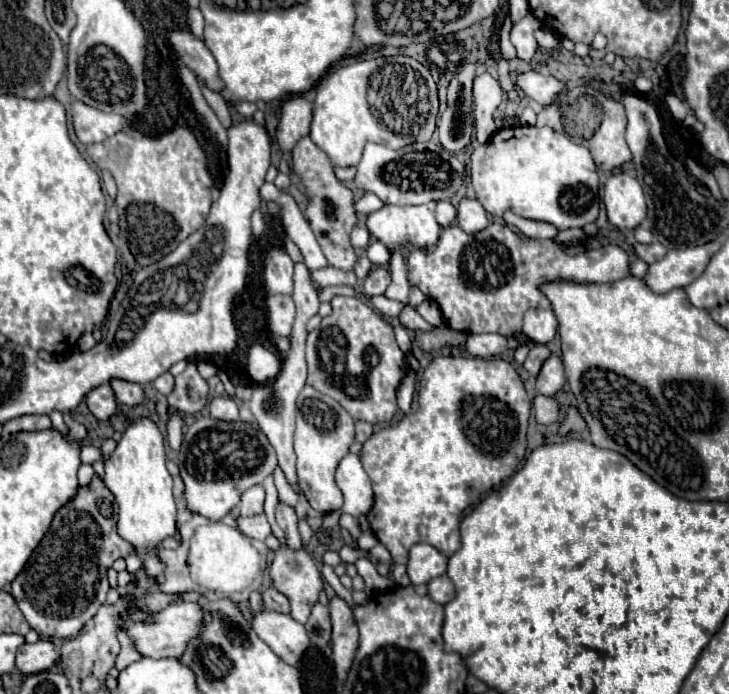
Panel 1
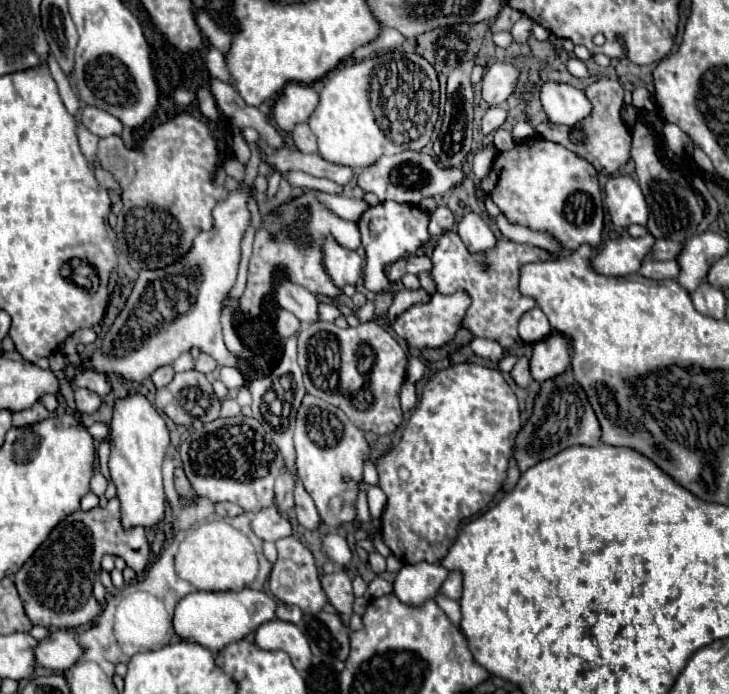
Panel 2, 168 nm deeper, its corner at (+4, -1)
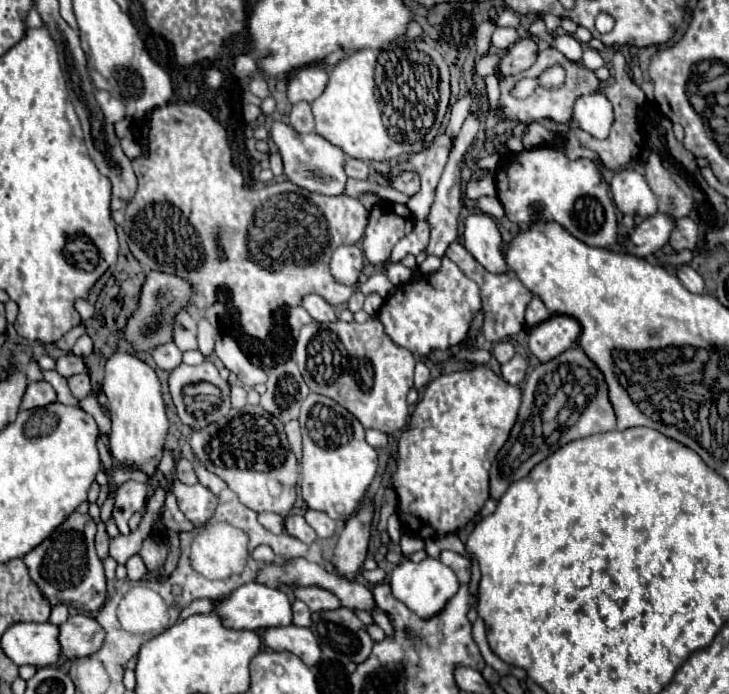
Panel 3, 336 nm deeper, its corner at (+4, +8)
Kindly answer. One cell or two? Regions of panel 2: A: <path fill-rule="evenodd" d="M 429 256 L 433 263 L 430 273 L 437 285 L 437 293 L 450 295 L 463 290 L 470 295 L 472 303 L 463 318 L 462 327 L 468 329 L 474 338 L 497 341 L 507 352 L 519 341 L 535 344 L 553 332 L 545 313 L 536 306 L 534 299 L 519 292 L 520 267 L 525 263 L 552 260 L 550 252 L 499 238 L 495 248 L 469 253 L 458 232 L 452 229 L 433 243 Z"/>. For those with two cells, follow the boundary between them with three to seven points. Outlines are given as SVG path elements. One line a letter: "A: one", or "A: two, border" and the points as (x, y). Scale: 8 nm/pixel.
A: two, border (536, 306), (533, 306), (521, 316), (517, 326), (519, 340)

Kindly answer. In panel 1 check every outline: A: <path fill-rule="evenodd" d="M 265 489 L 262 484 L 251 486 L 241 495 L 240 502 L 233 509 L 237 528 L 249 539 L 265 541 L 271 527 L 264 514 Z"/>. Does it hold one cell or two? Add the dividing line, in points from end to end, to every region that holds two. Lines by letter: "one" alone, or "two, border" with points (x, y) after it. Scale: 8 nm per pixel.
A: two, border (263, 513), (249, 516), (237, 514), (235, 516)

